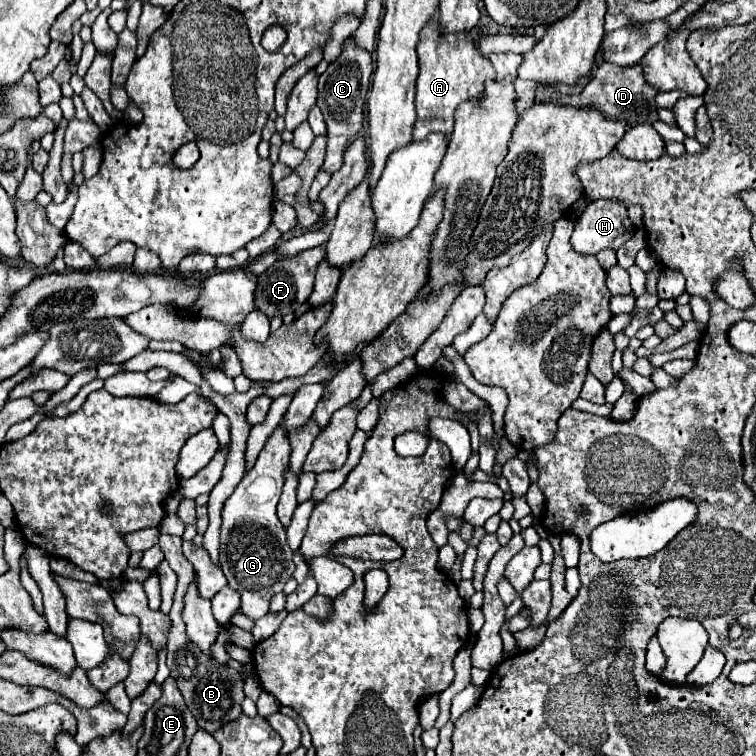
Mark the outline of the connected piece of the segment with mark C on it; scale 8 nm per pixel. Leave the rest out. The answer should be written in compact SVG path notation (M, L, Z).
M354 37L346 39L342 53L334 63L328 65L328 69L320 75L318 81L318 107L324 115L326 127L328 127L328 151L322 169L328 173L336 171L342 163L342 155L346 145L360 133L362 119L364 119L364 103L368 99L370 79L372 79L374 65L370 61L370 53L356 45Z

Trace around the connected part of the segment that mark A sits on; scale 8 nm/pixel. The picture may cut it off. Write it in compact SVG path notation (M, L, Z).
M432 21L424 29L424 35L420 35L418 59L420 59L420 75L416 81L418 119L412 129L412 141L422 141L430 133L444 133L448 137L452 131L456 107L462 101L478 99L484 95L484 83L486 79L494 77L494 67L486 57L482 57L476 51L474 39L468 33L438 35L436 21Z

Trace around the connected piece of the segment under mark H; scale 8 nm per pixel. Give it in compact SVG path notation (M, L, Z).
M596 199L578 217L570 243L578 253L596 255L602 249L618 249L632 235L634 235L634 225L632 225L630 217L628 217L626 205L622 201L618 201L618 199Z

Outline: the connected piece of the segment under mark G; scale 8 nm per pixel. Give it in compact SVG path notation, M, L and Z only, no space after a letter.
M278 429L268 437L264 449L258 455L258 461L244 475L222 509L220 567L228 579L228 585L242 597L242 613L252 619L260 619L268 613L272 595L280 593L284 583L294 573L292 549L286 543L286 531L276 515L276 505L284 485L284 473L288 469L288 455L288 437Z

